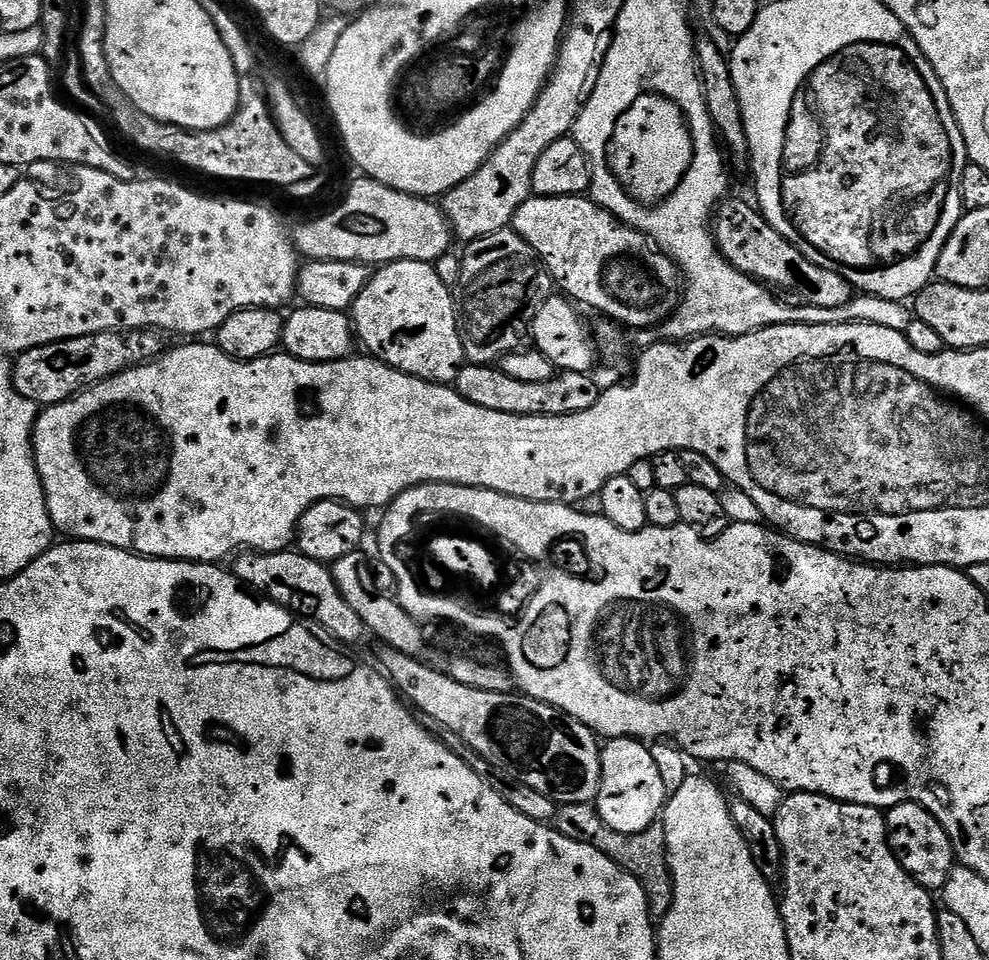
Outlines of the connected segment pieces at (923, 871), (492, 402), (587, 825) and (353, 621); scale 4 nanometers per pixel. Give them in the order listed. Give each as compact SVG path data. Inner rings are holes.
M899 804L887 809L888 845L898 862L926 889L943 889L954 867L952 840L946 830L920 804Z
M465 363L454 382L456 393L474 406L486 406L486 410L498 410L515 416L569 416L582 410L590 410L598 402L602 391L596 385L595 375L586 372L560 372L546 382L518 382L499 367L487 364Z
M561 804L556 809L554 821L556 831L566 838L574 838L574 842L582 842L602 850L619 868L625 868L642 886L648 899L648 912L653 921L659 922L670 910L674 902L672 893L672 871L668 868L668 843L663 823L651 824L638 834L618 834L618 830L610 830L602 822L592 804Z
M244 550L231 561L230 571L244 583L245 588L259 594L265 600L272 600L278 606L287 608L297 617L305 616L303 618L305 621L323 628L331 639L341 645L356 644L366 636L362 618L358 618L358 614L354 614L354 609L346 603L346 598L342 598L329 565L319 564L314 558L306 558L298 550L283 552Z

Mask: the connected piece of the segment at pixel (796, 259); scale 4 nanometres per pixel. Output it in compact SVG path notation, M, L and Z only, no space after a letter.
M725 199L717 207L710 227L720 253L742 274L760 281L761 284L773 289L781 288L784 292L793 292L800 299L797 301L810 308L834 310L852 301L852 284L846 282L842 274L834 274L834 270L814 266L814 262L810 262L810 258L802 254L802 250L795 248L790 241L782 238L782 234L778 234L778 230L769 226L768 219L759 207L752 205L751 208L744 200Z

